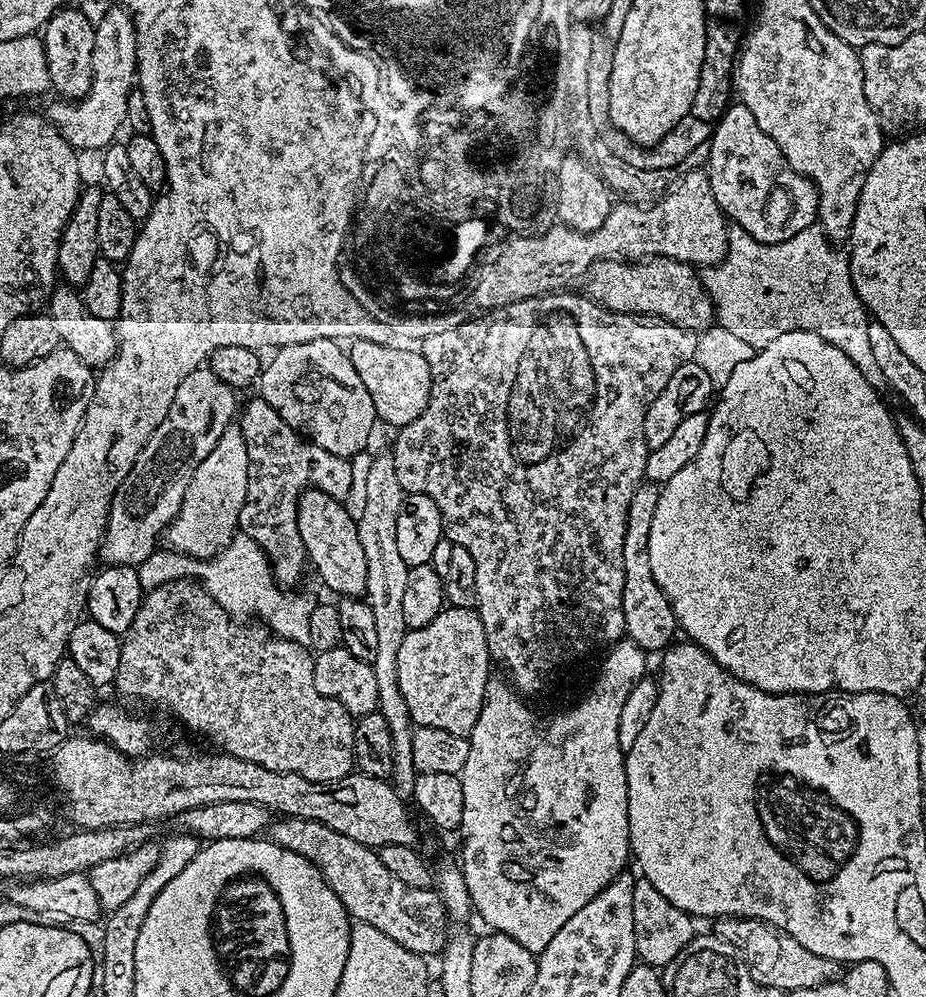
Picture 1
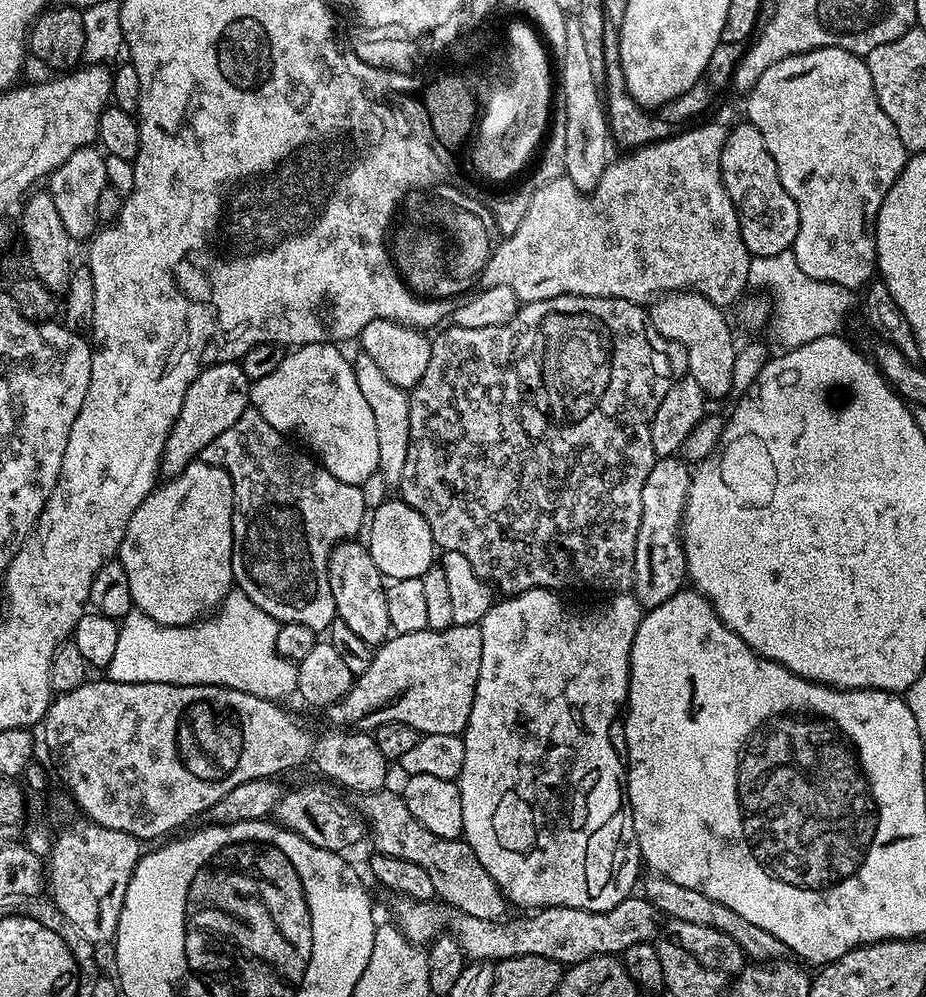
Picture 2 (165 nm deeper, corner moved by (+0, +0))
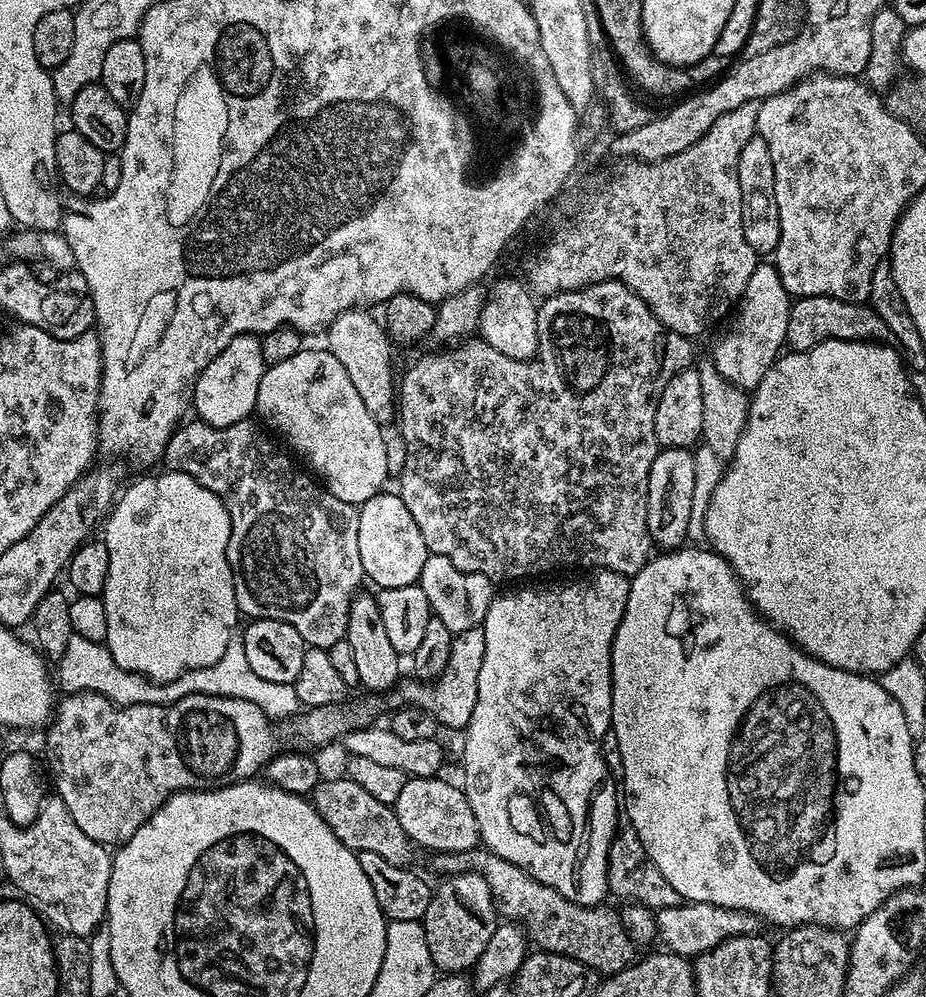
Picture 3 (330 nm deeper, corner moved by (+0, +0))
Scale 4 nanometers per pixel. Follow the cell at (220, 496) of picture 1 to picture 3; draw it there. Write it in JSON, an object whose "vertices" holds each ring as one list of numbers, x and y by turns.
{"vertices":[[167,470,161,472,161,476,144,476,141,480,134,481,125,492,123,489,107,513,106,519,108,521,104,524,102,539,106,550,110,554,110,570,108,571,102,599,106,606,106,626,108,630,106,647,114,658,114,662,122,670,135,672,137,676,143,676,149,682,169,684,172,680,177,680,184,672,193,672,199,668,214,666,214,662,218,662,222,658,222,654,226,654,226,646,230,646,230,642,237,635,236,623,242,620,242,613,239,606,236,605,234,578,228,561,230,514,226,510,222,498,218,498,218,494,214,494,202,482,190,478,190,474,169,472]]}

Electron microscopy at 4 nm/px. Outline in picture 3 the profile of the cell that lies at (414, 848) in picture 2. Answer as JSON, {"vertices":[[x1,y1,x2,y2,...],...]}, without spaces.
{"vertices":[[477,846,471,852,441,852,435,857,436,868,445,877,459,872,475,872,490,886,492,905,505,921,515,922,524,929,529,941,541,952,568,956,591,971,602,970,603,975,612,975,636,958,636,946,626,934,619,913,605,905,583,907,570,902,553,887,538,882,526,870,498,858,498,854]]}

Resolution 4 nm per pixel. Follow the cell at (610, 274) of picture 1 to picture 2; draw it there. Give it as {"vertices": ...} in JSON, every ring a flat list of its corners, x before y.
{"vertices":[[685,290,661,295,647,309,647,313,648,320,654,330,658,330,658,334,684,347,688,359,687,375,692,376,698,386,702,386,705,397,724,396,732,392,738,344,732,341,733,325,730,320,728,325,728,320,724,317,725,309,710,302,702,294]]}

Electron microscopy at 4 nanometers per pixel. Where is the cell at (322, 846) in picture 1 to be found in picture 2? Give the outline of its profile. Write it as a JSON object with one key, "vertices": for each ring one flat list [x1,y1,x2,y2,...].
{"vertices":[[636,894,623,899,608,911,550,907,522,914,518,920,470,918,470,914,453,910,443,902,411,900,408,896,396,896,393,901,392,912,396,915,394,923,410,943,427,946,437,936,449,932,469,961,499,962,519,956,541,956,561,966,571,966,588,957,621,955,632,945,653,941,660,928,656,908]]}

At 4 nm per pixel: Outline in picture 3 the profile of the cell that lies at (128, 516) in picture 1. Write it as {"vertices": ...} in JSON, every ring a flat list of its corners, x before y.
{"vertices":[[259,335,239,336,231,340,226,350,222,350,196,380,196,389,192,391,195,415,211,428,225,428,249,419,256,411,258,382,262,382,265,367]]}

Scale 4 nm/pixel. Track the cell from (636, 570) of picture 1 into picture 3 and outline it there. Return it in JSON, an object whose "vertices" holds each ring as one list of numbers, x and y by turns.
{"vertices":[[660,448,654,458,654,466,650,466,650,482,648,483,648,533,653,545,660,550,675,550,689,539,691,498,694,495,694,458,686,448]]}

